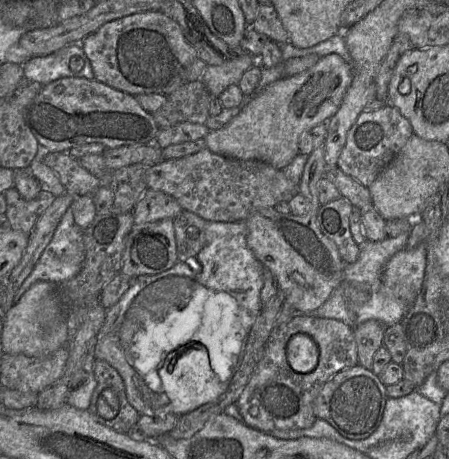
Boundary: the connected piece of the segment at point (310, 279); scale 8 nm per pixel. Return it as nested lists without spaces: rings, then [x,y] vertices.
[[[319,146],[308,155],[297,184],[298,193],[309,202],[306,214],[283,214],[274,207],[268,207],[255,211],[244,221],[248,247],[273,274],[278,290],[285,295],[284,303],[290,304],[300,314],[311,314],[330,297],[341,283],[346,265],[334,241],[322,233],[317,222],[320,207],[317,186],[326,171],[324,154],[324,146]]]

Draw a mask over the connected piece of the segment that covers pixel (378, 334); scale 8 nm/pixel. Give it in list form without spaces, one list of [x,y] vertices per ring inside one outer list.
[[[367,320],[353,328],[358,364],[371,370],[376,351],[383,345],[386,326],[378,320]]]

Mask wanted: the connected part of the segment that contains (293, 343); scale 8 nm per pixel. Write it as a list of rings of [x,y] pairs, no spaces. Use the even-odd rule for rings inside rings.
[[[297,333],[288,341],[287,361],[298,373],[309,373],[315,369],[319,360],[319,349],[315,341],[305,333]]]

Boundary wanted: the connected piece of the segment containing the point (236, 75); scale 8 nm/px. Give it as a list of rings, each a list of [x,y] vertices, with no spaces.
[[[246,53],[236,59],[227,59],[221,65],[207,65],[201,76],[211,96],[219,96],[227,87],[238,84],[245,71],[257,63],[257,58]]]

